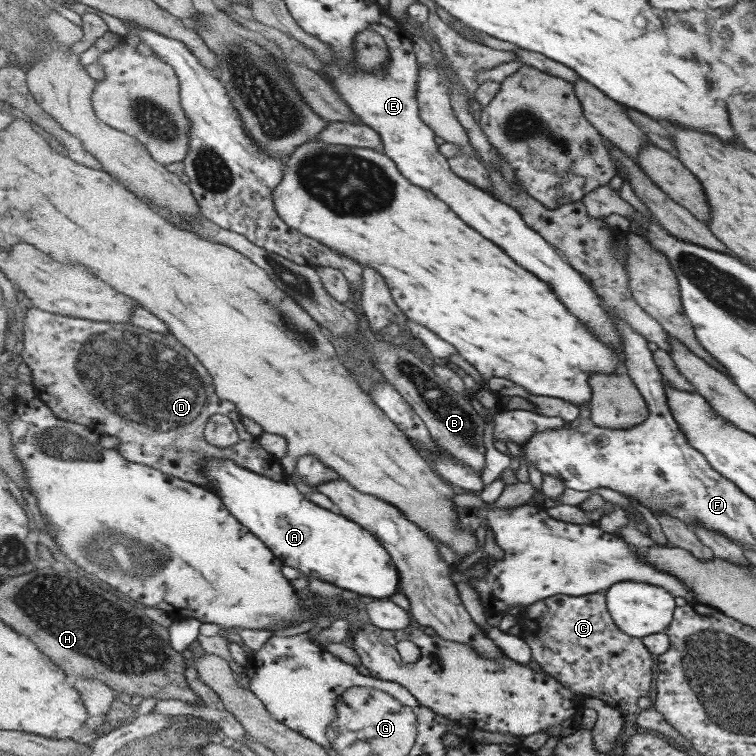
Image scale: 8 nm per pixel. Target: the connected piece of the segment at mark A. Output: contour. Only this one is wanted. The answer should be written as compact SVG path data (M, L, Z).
M217 459L205 464L204 474L212 482L212 488L211 486L208 488L219 495L233 516L265 541L265 544L281 557L285 565L299 568L304 574L344 590L375 599L386 599L387 596L393 596L401 590L400 571L381 541L364 525L357 524L357 521L351 517L343 516L337 509L321 508L315 502L311 502L308 496L301 494L291 476L288 475L283 480L273 480L257 472L251 472L247 468L241 468L233 460Z

